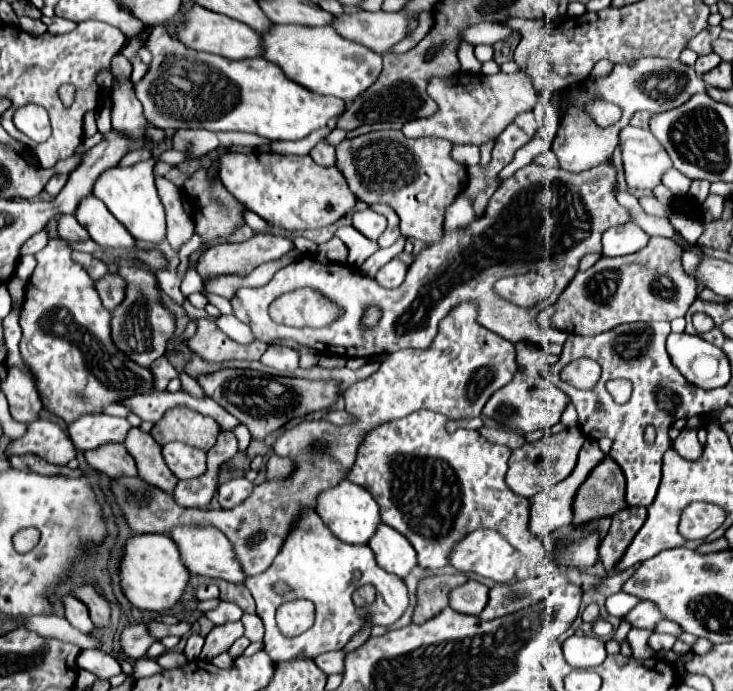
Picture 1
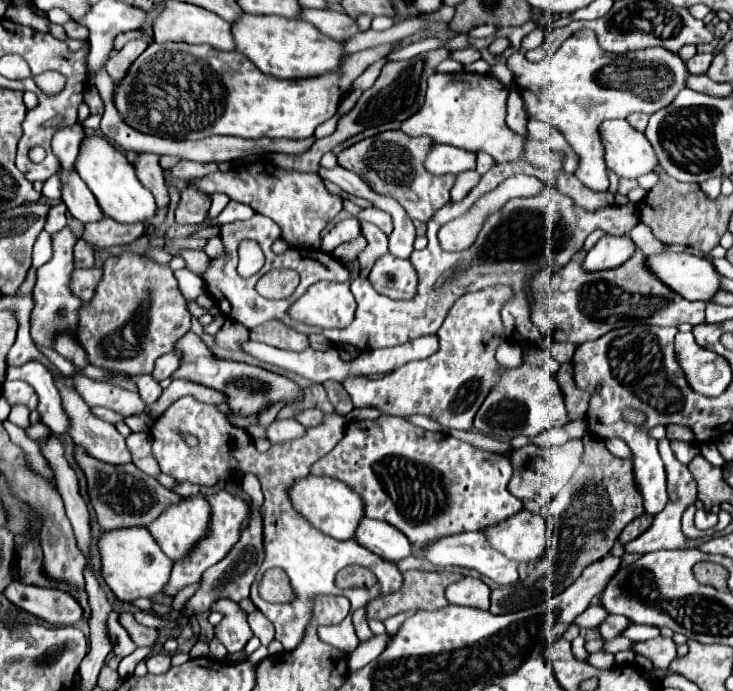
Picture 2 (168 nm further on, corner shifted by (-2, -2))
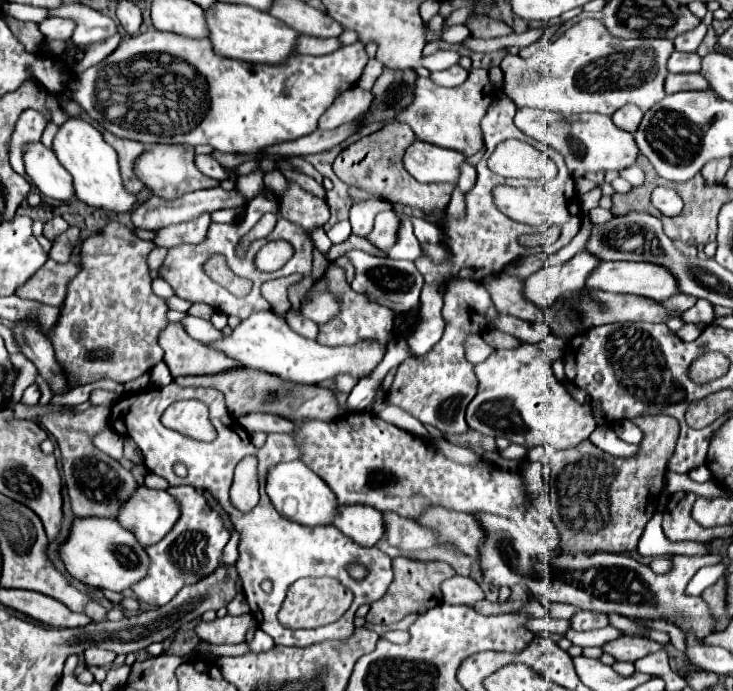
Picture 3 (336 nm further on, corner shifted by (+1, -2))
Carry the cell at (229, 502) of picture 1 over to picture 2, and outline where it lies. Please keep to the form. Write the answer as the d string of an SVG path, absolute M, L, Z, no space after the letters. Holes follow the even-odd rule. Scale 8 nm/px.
M221 489L219 493L209 495L207 499L211 501L211 541L207 541L207 545L203 545L203 549L199 549L199 553L195 553L195 555L191 553L191 561L183 561L183 565L175 563L173 575L171 575L171 585L165 591L169 595L175 595L181 587L185 587L189 583L201 581L203 571L209 569L211 565L215 565L217 561L221 561L229 553L231 545L235 545L237 535L239 535L239 527L241 527L243 519L249 515L249 503L241 495L235 495L227 489Z

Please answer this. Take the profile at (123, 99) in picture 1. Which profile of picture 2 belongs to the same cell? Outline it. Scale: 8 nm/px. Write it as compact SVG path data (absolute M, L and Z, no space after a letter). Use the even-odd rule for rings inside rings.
M129 41L119 53L115 53L115 55L107 61L105 69L107 69L107 73L111 75L111 79L113 79L115 85L119 85L119 83L123 81L123 77L127 77L129 67L133 65L133 61L135 61L145 49L147 49L147 43L145 43L145 41Z

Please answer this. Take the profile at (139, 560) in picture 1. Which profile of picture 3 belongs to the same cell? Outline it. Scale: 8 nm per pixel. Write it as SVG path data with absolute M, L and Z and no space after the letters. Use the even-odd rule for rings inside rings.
M76 517L66 541L58 547L58 557L66 571L80 583L116 593L130 589L130 585L140 581L148 569L148 555L144 553L144 547L136 541L136 537L132 537L132 533L120 527L116 519L108 517Z

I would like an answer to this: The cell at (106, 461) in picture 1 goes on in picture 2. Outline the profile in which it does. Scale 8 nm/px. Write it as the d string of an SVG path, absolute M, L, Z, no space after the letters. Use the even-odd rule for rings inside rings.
M63 383L57 385L63 397L63 409L67 409L67 413L71 413L71 421L75 421L75 429L71 429L73 441L81 445L89 457L103 463L131 463L131 453L125 445L125 437L115 429L115 425L95 417L77 391L67 389Z

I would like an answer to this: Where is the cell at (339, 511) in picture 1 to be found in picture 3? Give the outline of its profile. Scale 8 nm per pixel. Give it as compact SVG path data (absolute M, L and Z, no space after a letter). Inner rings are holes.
M290 461L270 467L266 475L266 493L280 515L302 525L332 525L332 517L338 509L336 495L330 493L328 485L302 461Z

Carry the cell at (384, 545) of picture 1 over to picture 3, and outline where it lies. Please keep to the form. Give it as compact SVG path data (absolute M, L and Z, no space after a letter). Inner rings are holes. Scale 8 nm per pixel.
M342 505L332 525L364 547L374 547L384 537L382 513L368 505Z

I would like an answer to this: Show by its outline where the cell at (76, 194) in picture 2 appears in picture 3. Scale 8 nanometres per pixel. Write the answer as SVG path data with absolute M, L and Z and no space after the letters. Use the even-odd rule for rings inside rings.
M26 143L24 145L24 167L28 179L42 191L42 195L58 201L68 201L74 197L72 193L72 177L64 173L60 161L52 149L42 143Z

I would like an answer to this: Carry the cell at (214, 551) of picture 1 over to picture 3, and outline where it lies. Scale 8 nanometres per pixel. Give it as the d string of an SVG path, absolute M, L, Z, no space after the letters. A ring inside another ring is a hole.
M140 485L132 497L120 505L116 521L146 547L160 541L168 529L172 529L176 517L180 517L178 505L166 491Z

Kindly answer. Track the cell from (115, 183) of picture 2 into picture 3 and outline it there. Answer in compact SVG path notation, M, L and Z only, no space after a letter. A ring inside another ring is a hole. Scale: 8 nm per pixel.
M72 117L64 121L52 141L52 151L56 153L58 161L64 165L64 169L72 175L74 193L80 201L102 207L114 213L128 213L136 205L136 197L128 193L122 185L120 169L118 169L118 155L116 151L104 141L102 133L94 129L88 121L80 117Z

